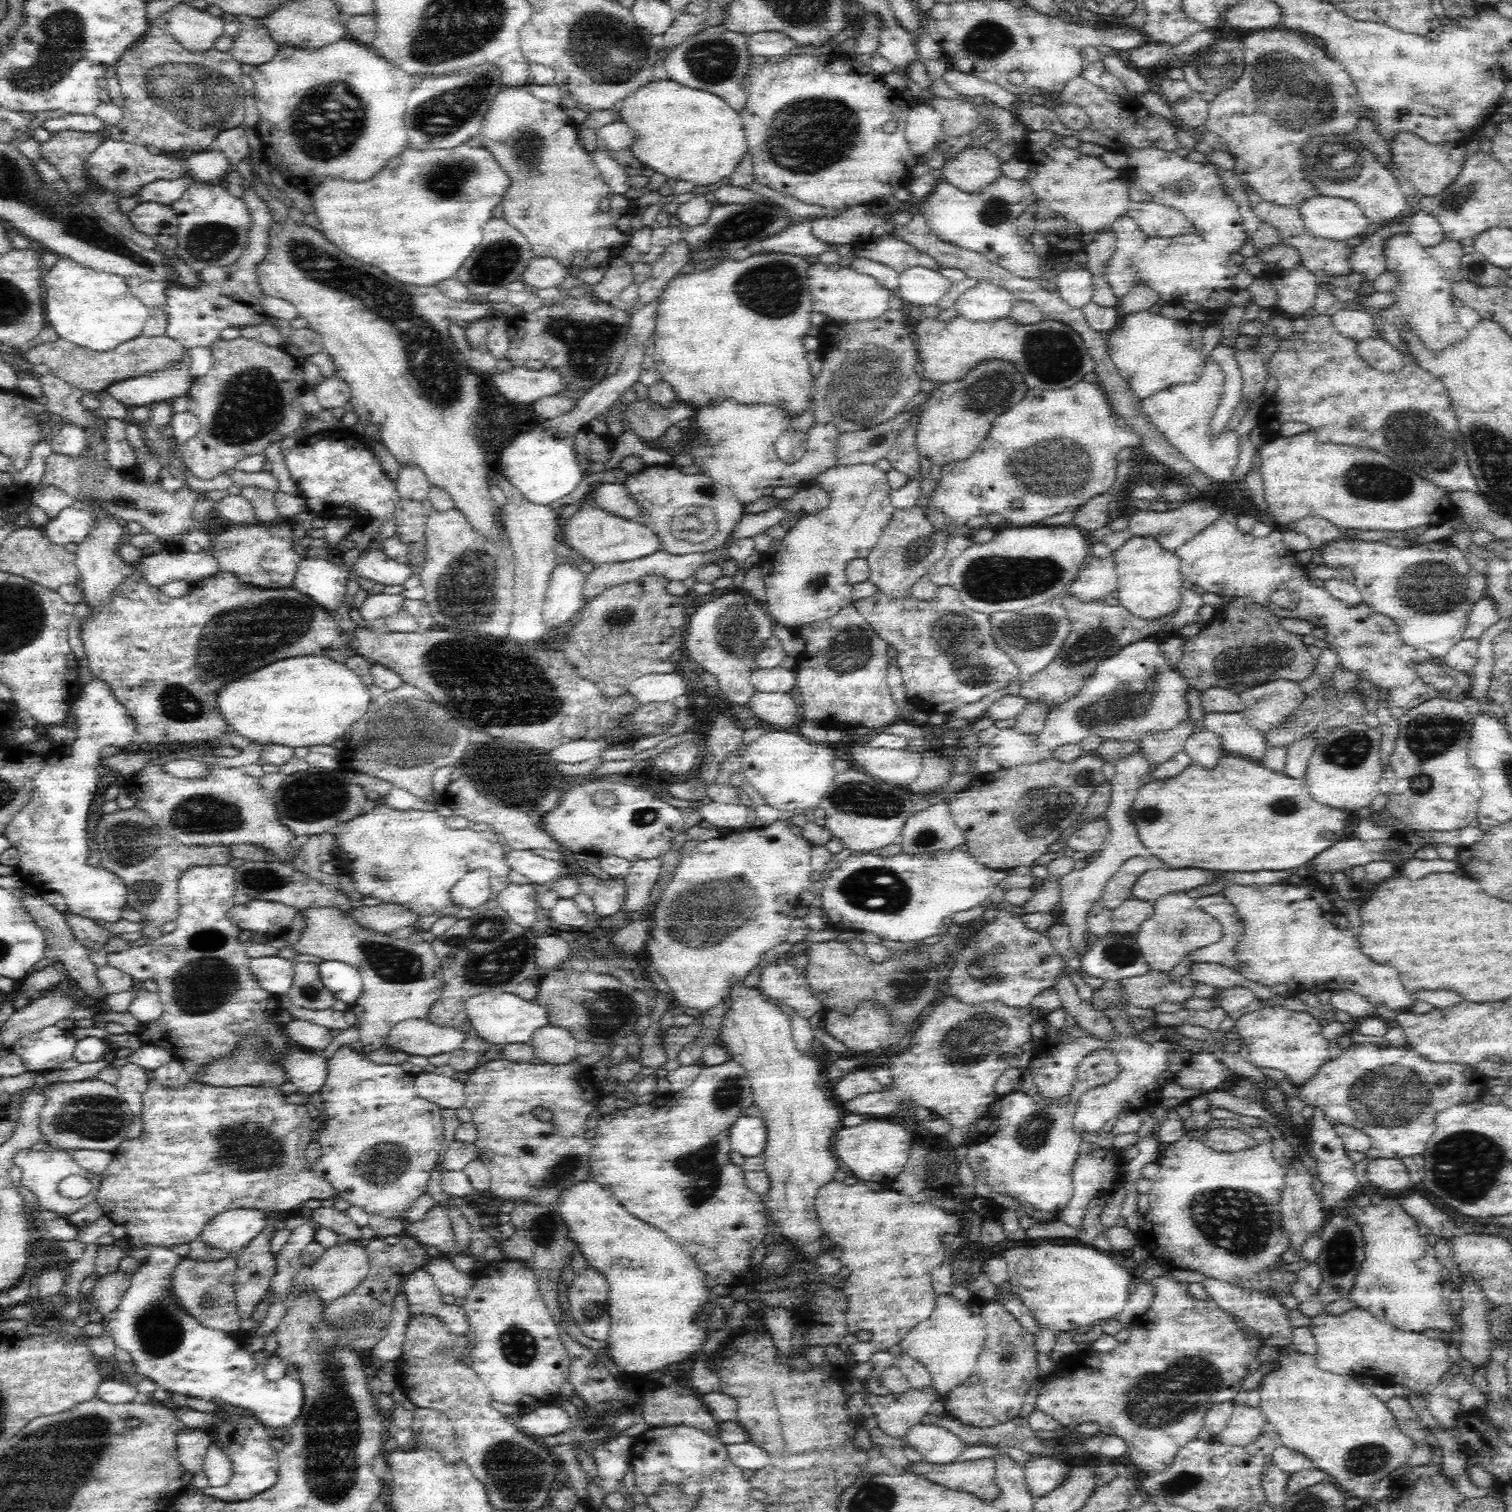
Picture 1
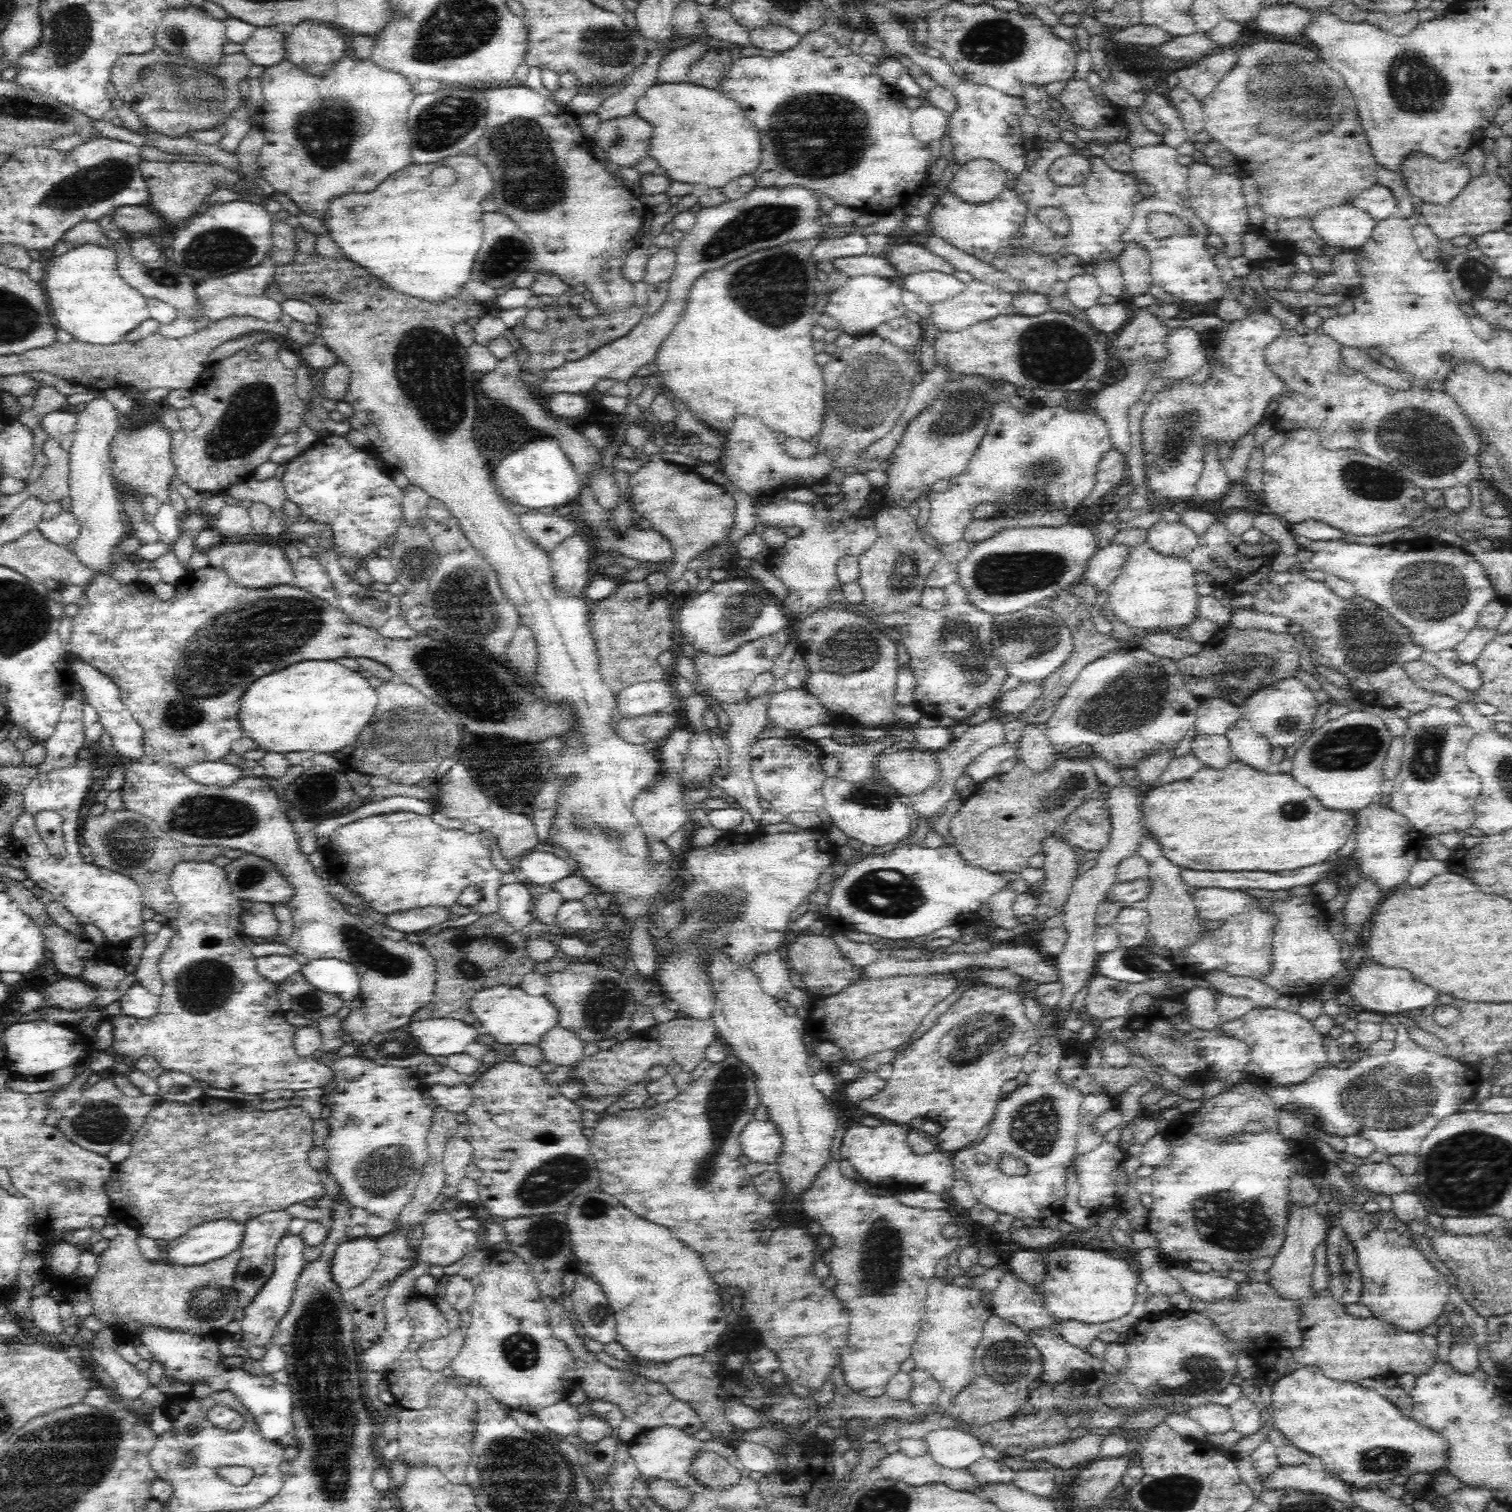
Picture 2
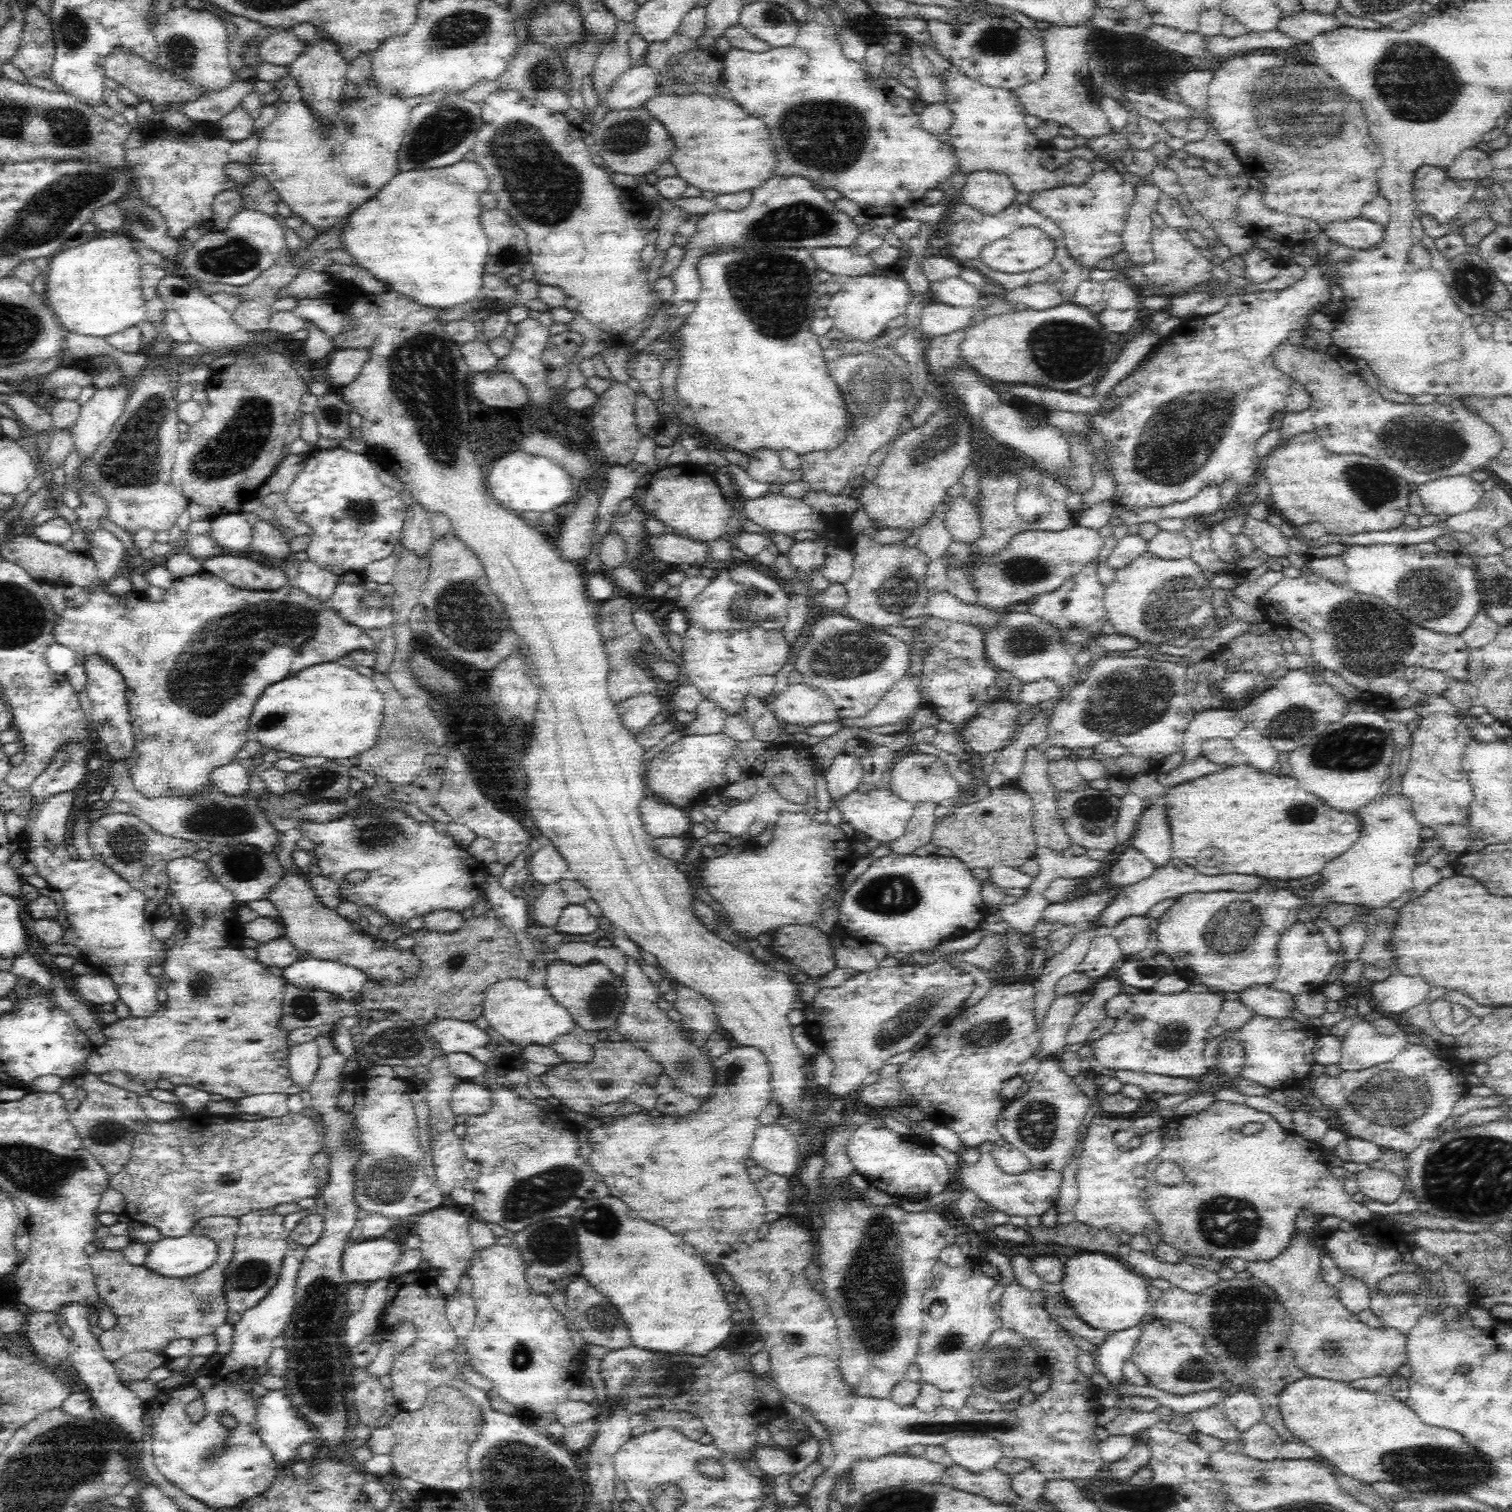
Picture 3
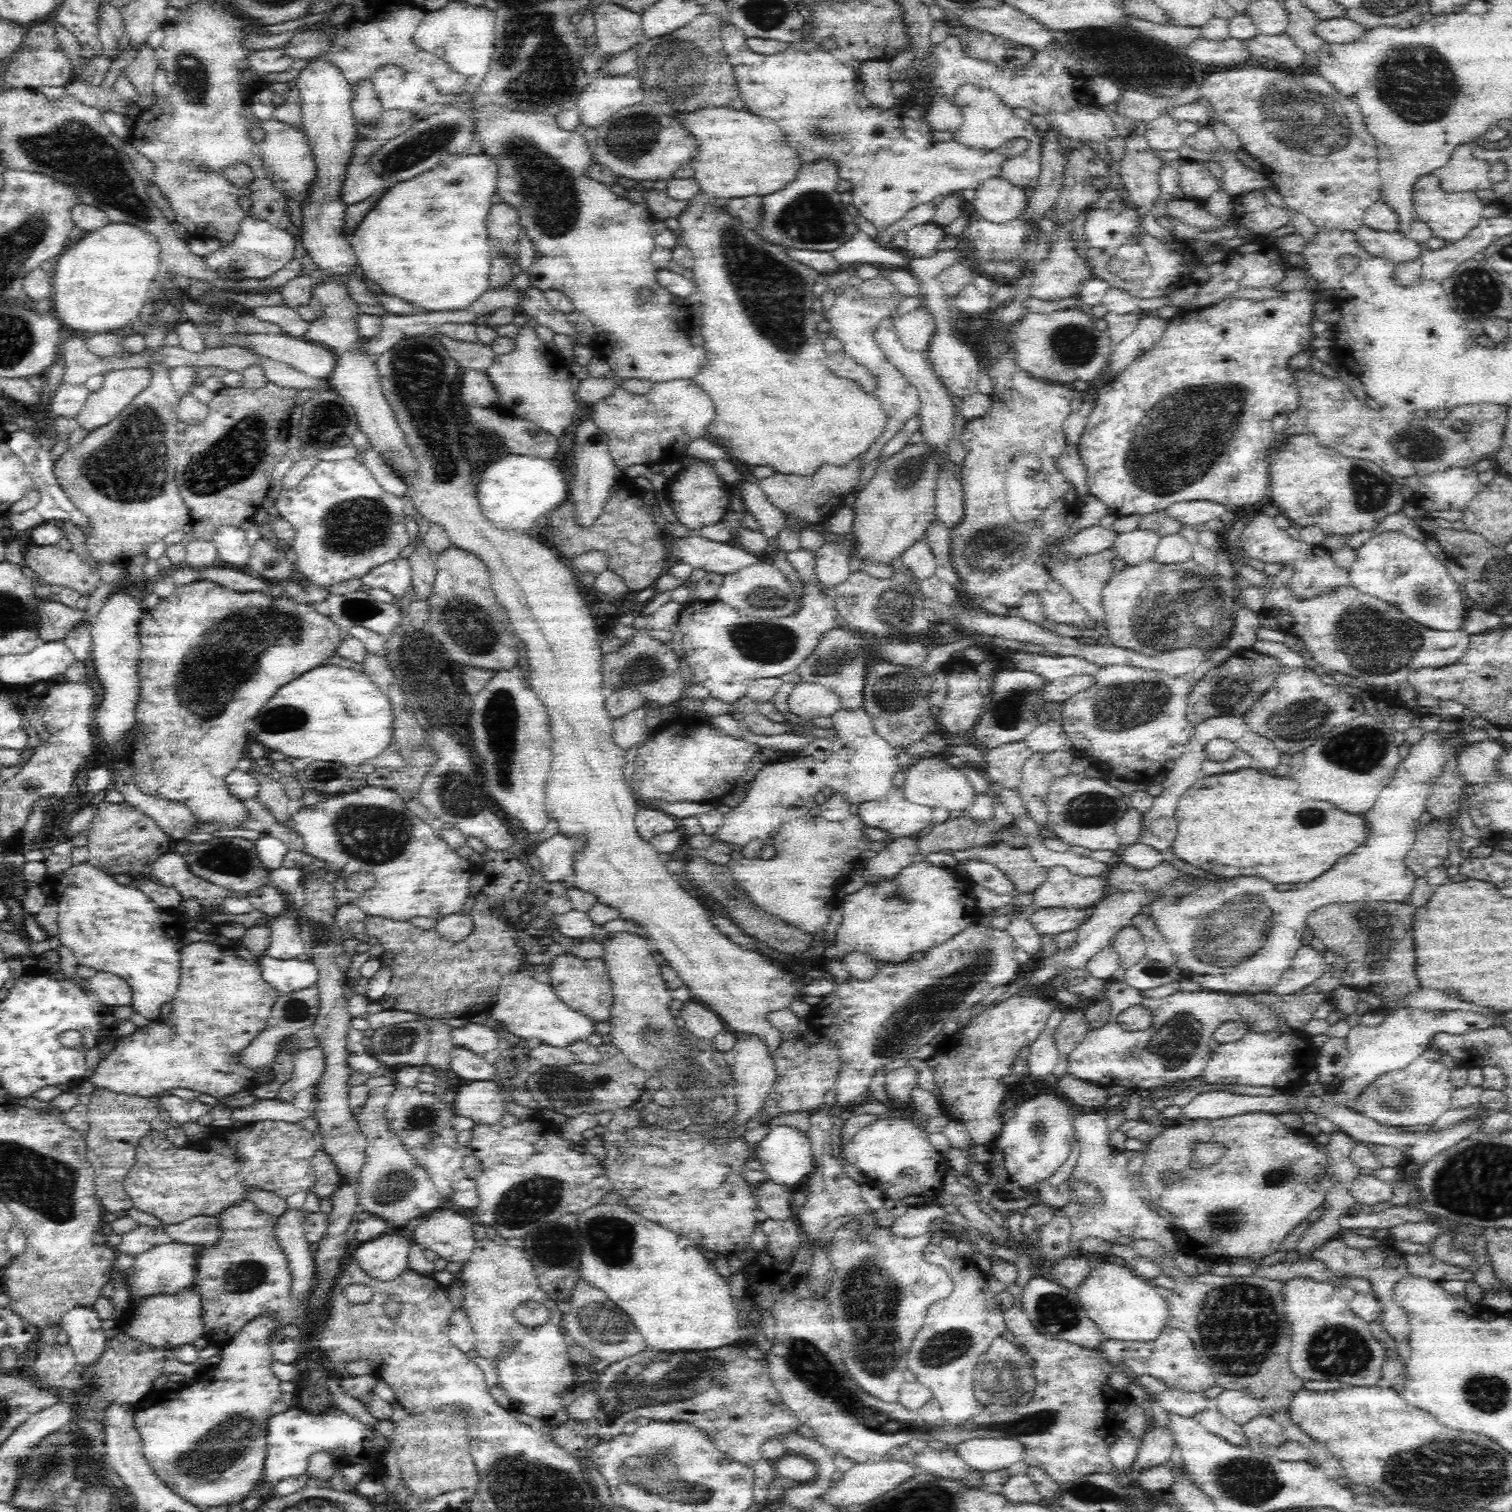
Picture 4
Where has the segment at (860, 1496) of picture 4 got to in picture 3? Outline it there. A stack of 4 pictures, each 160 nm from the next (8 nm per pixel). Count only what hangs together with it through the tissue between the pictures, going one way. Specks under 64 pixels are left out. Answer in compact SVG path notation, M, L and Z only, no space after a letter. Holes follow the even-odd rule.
M908 1454L888 1455L876 1460L862 1460L852 1463L848 1470L850 1490L861 1490L864 1496L882 1489L894 1488L906 1483L948 1482L944 1474L944 1465L932 1462L924 1457Z

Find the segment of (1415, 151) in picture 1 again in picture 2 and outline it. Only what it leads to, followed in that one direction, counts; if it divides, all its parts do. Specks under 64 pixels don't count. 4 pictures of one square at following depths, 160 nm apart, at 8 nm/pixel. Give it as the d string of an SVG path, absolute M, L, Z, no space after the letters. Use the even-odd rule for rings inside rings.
M1414 154L1414 156L1406 158L1406 162L1402 163L1402 173L1404 174L1406 189L1410 195L1420 198L1422 203L1440 207L1452 203L1458 195L1466 190L1466 186L1472 180L1469 166L1463 159L1456 158L1456 160L1450 160L1450 162L1441 162L1422 154Z

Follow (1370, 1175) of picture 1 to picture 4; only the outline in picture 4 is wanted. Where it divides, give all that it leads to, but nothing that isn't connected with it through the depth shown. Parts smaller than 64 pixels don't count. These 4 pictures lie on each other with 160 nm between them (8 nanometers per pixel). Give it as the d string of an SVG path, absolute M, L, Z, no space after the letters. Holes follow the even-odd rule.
M1358 1175L1349 1191L1357 1204L1376 1206L1382 1203L1389 1203L1393 1197L1393 1186L1394 1184L1381 1181L1376 1176Z

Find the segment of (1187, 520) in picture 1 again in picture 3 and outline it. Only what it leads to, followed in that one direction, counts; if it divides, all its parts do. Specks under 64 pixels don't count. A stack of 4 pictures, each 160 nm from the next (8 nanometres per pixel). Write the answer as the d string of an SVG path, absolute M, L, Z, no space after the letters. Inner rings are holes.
M1160 531L1148 541L1147 551L1162 560L1180 560L1191 556L1191 542L1182 533Z

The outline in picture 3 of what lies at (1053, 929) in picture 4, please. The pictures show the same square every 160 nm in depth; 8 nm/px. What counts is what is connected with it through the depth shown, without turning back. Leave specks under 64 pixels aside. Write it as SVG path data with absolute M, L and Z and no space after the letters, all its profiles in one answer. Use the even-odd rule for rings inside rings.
M1115 886L1114 889L1102 893L1086 894L1066 903L1049 904L1042 910L1042 919L1056 926L1075 925L1081 927L1098 918L1098 914L1116 896L1116 889L1119 888Z

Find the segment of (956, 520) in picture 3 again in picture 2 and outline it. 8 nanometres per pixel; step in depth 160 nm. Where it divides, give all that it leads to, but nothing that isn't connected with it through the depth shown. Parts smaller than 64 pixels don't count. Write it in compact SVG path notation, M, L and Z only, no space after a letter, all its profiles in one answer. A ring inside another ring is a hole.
M1034 515L999 518L979 518L970 520L962 532L962 539L973 546L983 540L992 538L995 534L1008 528L1020 528L1020 526L1034 526Z

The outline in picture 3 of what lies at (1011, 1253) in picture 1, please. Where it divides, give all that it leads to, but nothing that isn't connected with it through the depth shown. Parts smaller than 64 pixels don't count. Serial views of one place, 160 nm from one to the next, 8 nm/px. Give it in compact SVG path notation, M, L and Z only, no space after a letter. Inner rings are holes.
M1080 1253L1079 1255L1071 1256L1067 1259L1062 1257L1057 1257L1056 1255L1040 1255L1031 1257L1033 1269L1035 1273L1043 1278L1044 1281L1050 1282L1050 1284L1062 1284L1062 1292L1064 1296L1070 1301L1070 1304L1073 1306L1073 1309L1077 1312L1077 1315L1084 1321L1086 1324L1089 1324L1092 1328L1106 1331L1107 1333L1115 1333L1123 1330L1128 1330L1129 1328L1138 1327L1142 1328L1144 1323L1148 1323L1152 1316L1152 1308L1153 1303L1150 1301L1150 1295L1148 1295L1148 1285L1149 1280L1147 1278L1143 1278L1142 1276L1135 1273L1131 1270L1127 1265L1124 1265L1120 1260L1114 1258L1113 1256L1109 1256L1105 1253Z

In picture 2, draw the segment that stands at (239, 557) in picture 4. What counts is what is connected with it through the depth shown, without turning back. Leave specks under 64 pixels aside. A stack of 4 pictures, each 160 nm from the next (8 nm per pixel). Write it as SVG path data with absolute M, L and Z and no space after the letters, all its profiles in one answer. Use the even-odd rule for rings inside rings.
M240 504L226 505L217 514L214 514L212 530L220 534L224 540L244 540L243 536L253 532L249 512Z

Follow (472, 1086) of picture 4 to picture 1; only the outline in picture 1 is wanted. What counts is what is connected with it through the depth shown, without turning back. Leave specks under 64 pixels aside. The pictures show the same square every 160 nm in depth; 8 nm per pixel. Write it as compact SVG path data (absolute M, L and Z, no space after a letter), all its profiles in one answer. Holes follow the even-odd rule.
M413 1071L418 1098L428 1100L440 1109L458 1110L465 1102L464 1084L448 1076Z

